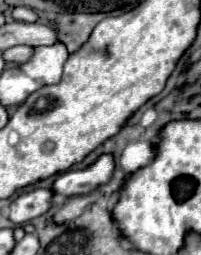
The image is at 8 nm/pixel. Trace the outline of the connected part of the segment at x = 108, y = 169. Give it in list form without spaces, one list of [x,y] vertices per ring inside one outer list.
[[[100,154],[94,164],[82,170],[68,170],[56,178],[52,190],[60,196],[78,196],[96,190],[102,184],[108,184],[114,174],[114,156]]]

